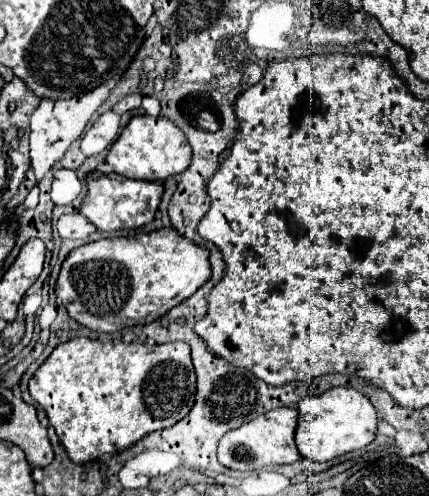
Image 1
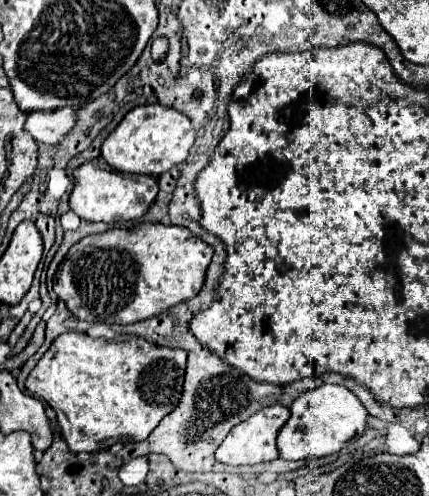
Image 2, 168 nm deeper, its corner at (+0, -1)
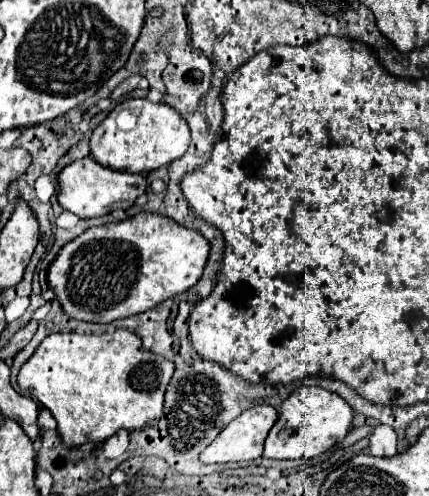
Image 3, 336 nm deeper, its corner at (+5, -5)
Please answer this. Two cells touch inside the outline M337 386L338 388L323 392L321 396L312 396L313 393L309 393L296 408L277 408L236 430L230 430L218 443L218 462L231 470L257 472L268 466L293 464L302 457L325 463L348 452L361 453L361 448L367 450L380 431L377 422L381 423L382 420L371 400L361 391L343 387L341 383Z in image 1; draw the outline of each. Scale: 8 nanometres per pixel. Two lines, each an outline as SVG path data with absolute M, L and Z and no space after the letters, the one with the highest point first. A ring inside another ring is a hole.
M341 383L337 386L338 388L323 392L321 396L312 396L313 393L309 393L298 404L298 425L294 439L298 452L305 459L325 463L348 452L361 453L361 448L367 450L380 431L377 422L381 423L382 420L371 400L354 388L343 387Z
M285 406L266 412L221 437L216 452L218 462L224 468L240 472L257 472L268 466L293 464L302 458L294 439L297 425L298 407Z

